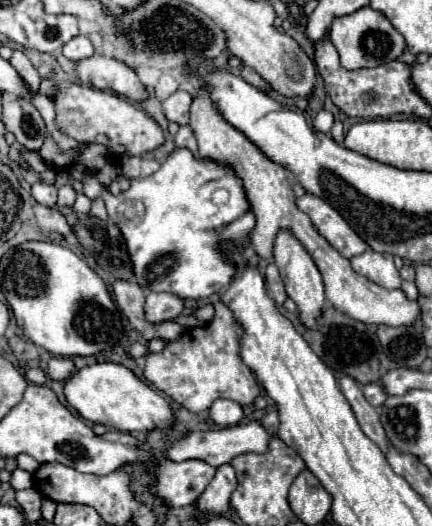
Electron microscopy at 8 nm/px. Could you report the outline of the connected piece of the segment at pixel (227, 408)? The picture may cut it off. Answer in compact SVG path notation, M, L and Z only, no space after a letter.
M219 398L209 408L209 416L211 416L211 420L215 424L219 424L221 428L227 428L227 426L235 426L243 418L243 410L241 410L241 406L237 402Z

